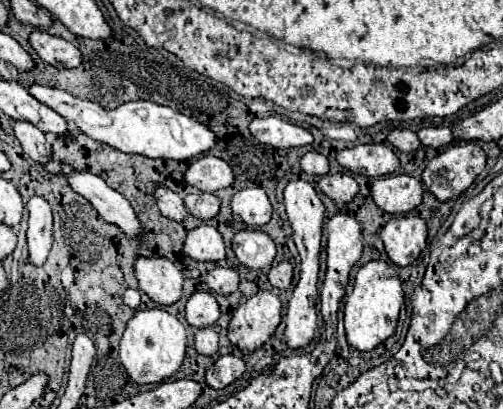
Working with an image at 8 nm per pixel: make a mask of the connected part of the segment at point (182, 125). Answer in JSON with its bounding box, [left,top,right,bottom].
[29,84,217,160]

